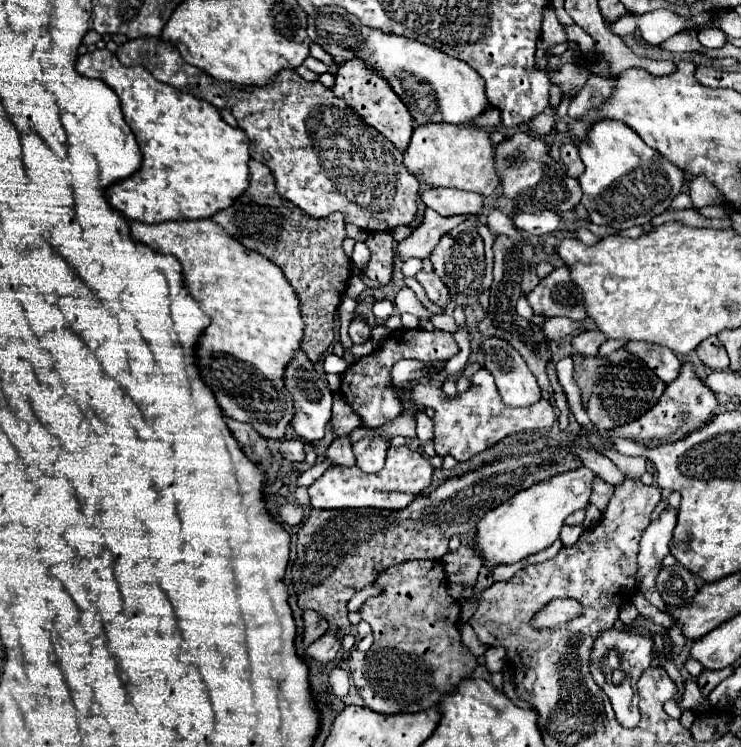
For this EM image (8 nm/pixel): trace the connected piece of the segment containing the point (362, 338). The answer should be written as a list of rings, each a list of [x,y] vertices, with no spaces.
[[[355,318],[349,326],[349,336],[351,336],[353,344],[363,344],[363,342],[371,340],[371,326],[363,318]]]

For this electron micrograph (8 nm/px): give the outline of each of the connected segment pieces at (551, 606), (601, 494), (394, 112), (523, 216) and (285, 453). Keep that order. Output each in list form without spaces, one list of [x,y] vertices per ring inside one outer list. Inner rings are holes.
[[[553,600],[549,602],[541,612],[537,612],[537,616],[533,616],[531,624],[537,630],[543,628],[557,628],[561,624],[567,624],[569,620],[581,615],[582,606],[577,600]]]
[[[597,478],[593,482],[593,494],[591,494],[591,504],[597,506],[601,512],[605,512],[609,500],[613,496],[613,486],[611,484],[605,484],[601,478]]]
[[[351,58],[339,64],[331,92],[337,98],[345,100],[345,104],[349,104],[349,108],[353,108],[353,112],[357,112],[371,128],[377,128],[377,132],[385,134],[387,140],[391,140],[401,152],[405,152],[411,132],[413,132],[413,118],[409,116],[409,110],[405,108],[401,98],[393,92],[393,88],[389,88],[389,82],[381,74],[375,74],[363,62],[365,60]]]
[[[541,210],[541,212],[515,212],[513,214],[513,224],[521,230],[525,230],[527,234],[533,236],[545,236],[555,232],[557,228],[563,226],[563,218],[557,212],[549,212],[549,210]]]
[[[291,438],[291,440],[283,440],[281,444],[281,456],[289,462],[303,462],[305,460],[305,450],[303,450],[303,440],[299,438]]]

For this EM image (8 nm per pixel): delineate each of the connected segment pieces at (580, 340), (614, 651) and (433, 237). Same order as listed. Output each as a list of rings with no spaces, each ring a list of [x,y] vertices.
[[[581,332],[577,336],[573,336],[571,340],[571,346],[579,352],[579,354],[585,354],[585,356],[595,356],[597,354],[597,348],[601,346],[601,342],[605,342],[607,338],[601,334],[601,332]]]
[[[611,628],[611,630],[601,632],[601,636],[597,636],[593,650],[591,650],[591,666],[597,666],[601,670],[601,674],[603,674],[601,688],[605,690],[605,694],[609,696],[609,700],[613,704],[619,724],[625,728],[633,728],[639,722],[639,697],[635,691],[635,684],[653,660],[651,648],[653,648],[651,636],[637,636],[637,634],[631,634],[625,630]]]
[[[425,210],[423,224],[413,230],[411,236],[397,242],[397,256],[405,262],[409,258],[429,258],[433,246],[439,242],[439,238],[455,228],[459,222],[463,222],[467,216],[441,216],[433,210]]]

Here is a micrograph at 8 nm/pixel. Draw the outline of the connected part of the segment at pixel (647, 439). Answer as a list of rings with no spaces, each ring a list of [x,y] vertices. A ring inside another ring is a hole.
[[[687,362],[681,366],[681,372],[679,376],[673,380],[673,384],[667,386],[665,394],[661,396],[661,400],[649,410],[645,412],[641,418],[621,426],[621,428],[613,428],[613,430],[599,430],[595,428],[593,432],[587,432],[587,438],[589,438],[589,444],[599,452],[599,454],[605,454],[605,450],[609,446],[615,446],[613,438],[627,438],[627,440],[633,440],[633,442],[639,442],[647,448],[655,448],[655,446],[661,446],[663,442],[675,442],[675,440],[681,440],[685,436],[689,436],[691,432],[699,430],[701,426],[705,426],[711,416],[715,414],[715,410],[719,408],[719,400],[715,396],[715,392],[711,392],[705,384],[701,384],[701,380],[697,378],[693,366]]]

